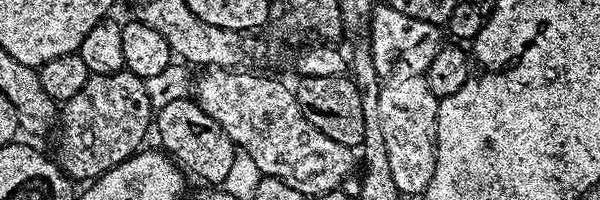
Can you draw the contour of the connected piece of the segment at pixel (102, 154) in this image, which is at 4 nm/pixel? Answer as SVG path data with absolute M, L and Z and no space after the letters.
M127 71L114 75L89 75L86 87L82 87L74 99L63 102L58 113L58 133L60 129L61 137L56 141L54 160L73 182L91 182L106 171L118 167L118 163L131 157L145 144L144 136L150 133L154 125L154 110L144 80L145 78Z

